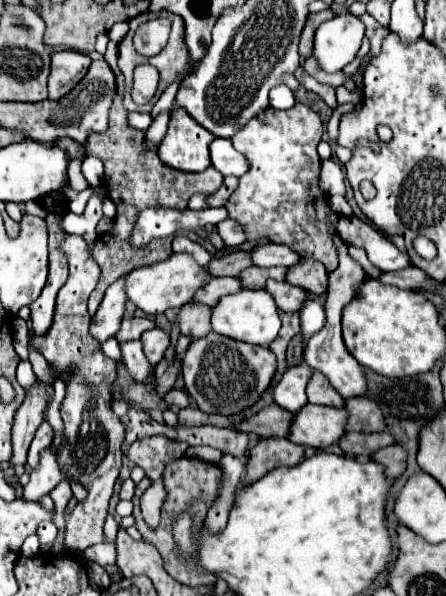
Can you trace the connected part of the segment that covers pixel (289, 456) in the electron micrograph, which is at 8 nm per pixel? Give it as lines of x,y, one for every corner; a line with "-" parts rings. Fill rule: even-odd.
261,438
251,450
247,476
243,484
251,484
277,466
295,466
303,460
305,448
289,442
287,438

